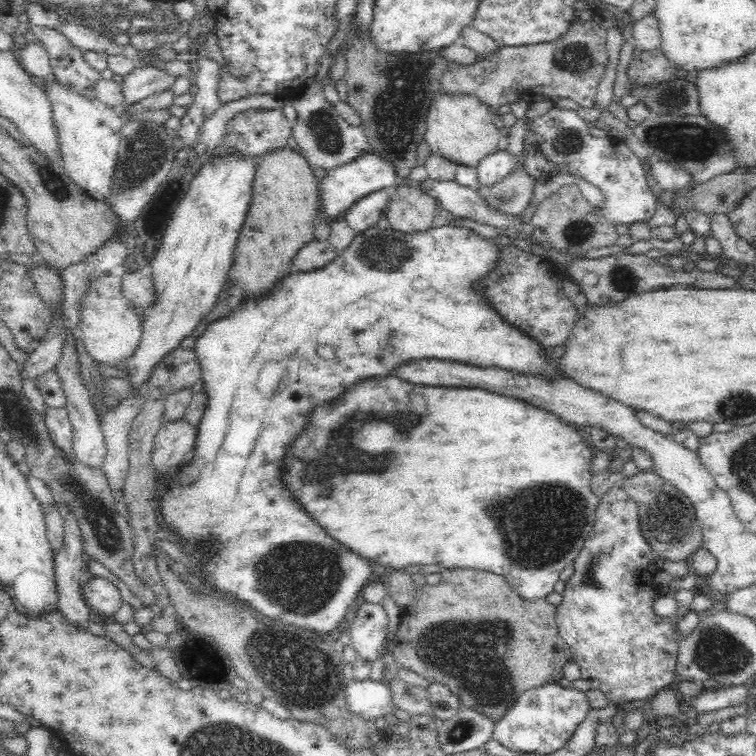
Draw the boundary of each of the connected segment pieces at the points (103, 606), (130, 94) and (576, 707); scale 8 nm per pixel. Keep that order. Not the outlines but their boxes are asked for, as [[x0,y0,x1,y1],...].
[[83,576,125,618],[120,67,177,106],[491,683,590,754]]

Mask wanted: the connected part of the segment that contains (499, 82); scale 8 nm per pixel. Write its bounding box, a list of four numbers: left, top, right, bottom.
[438,19,609,108]

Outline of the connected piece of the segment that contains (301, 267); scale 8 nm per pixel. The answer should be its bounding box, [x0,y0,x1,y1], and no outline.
[289,240,337,272]

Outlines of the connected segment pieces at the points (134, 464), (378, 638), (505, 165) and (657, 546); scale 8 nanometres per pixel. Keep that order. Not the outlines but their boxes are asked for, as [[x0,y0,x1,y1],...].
[[124,347,201,587],[349,602,389,664],[476,150,518,188],[622,470,703,562]]

